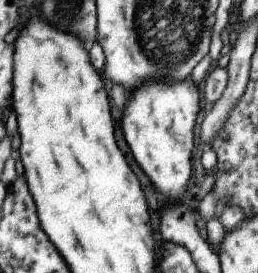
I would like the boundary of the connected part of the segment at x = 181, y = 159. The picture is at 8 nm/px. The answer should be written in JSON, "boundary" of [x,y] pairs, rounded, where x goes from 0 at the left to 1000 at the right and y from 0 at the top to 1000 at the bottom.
{"boundary":[[[744,278],[705,300],[612,300],[558,315],[558,330],[527,330],[527,344],[504,352],[481,396],[473,469],[512,571],[589,659],[597,689],[647,740],[702,740],[717,736],[705,718],[748,645],[736,579],[764,527],[764,465],[787,403],[775,392],[771,304],[756,304]]]}

